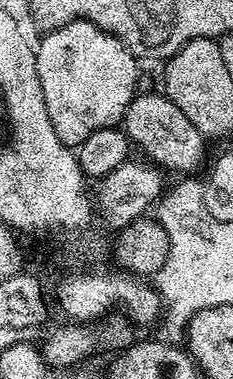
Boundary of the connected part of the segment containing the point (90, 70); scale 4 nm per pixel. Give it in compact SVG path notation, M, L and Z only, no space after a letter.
M71 20L66 26L53 28L35 49L38 78L42 82L42 98L50 114L50 122L63 144L79 146L90 134L103 128L115 128L123 121L130 102L138 94L136 67L138 61L118 38L103 32L89 20Z

